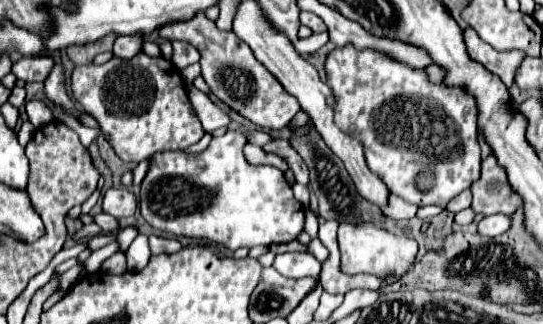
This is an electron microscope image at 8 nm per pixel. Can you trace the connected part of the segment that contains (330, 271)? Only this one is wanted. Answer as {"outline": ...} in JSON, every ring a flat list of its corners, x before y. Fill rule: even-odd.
{"outline":[[328,245,330,257,328,261,322,263,322,273,320,273,320,283,322,289,328,293,348,293,352,289,366,289,370,287,372,291,380,291,382,279,372,277,372,275,346,275,340,269,340,251,332,245]]}

